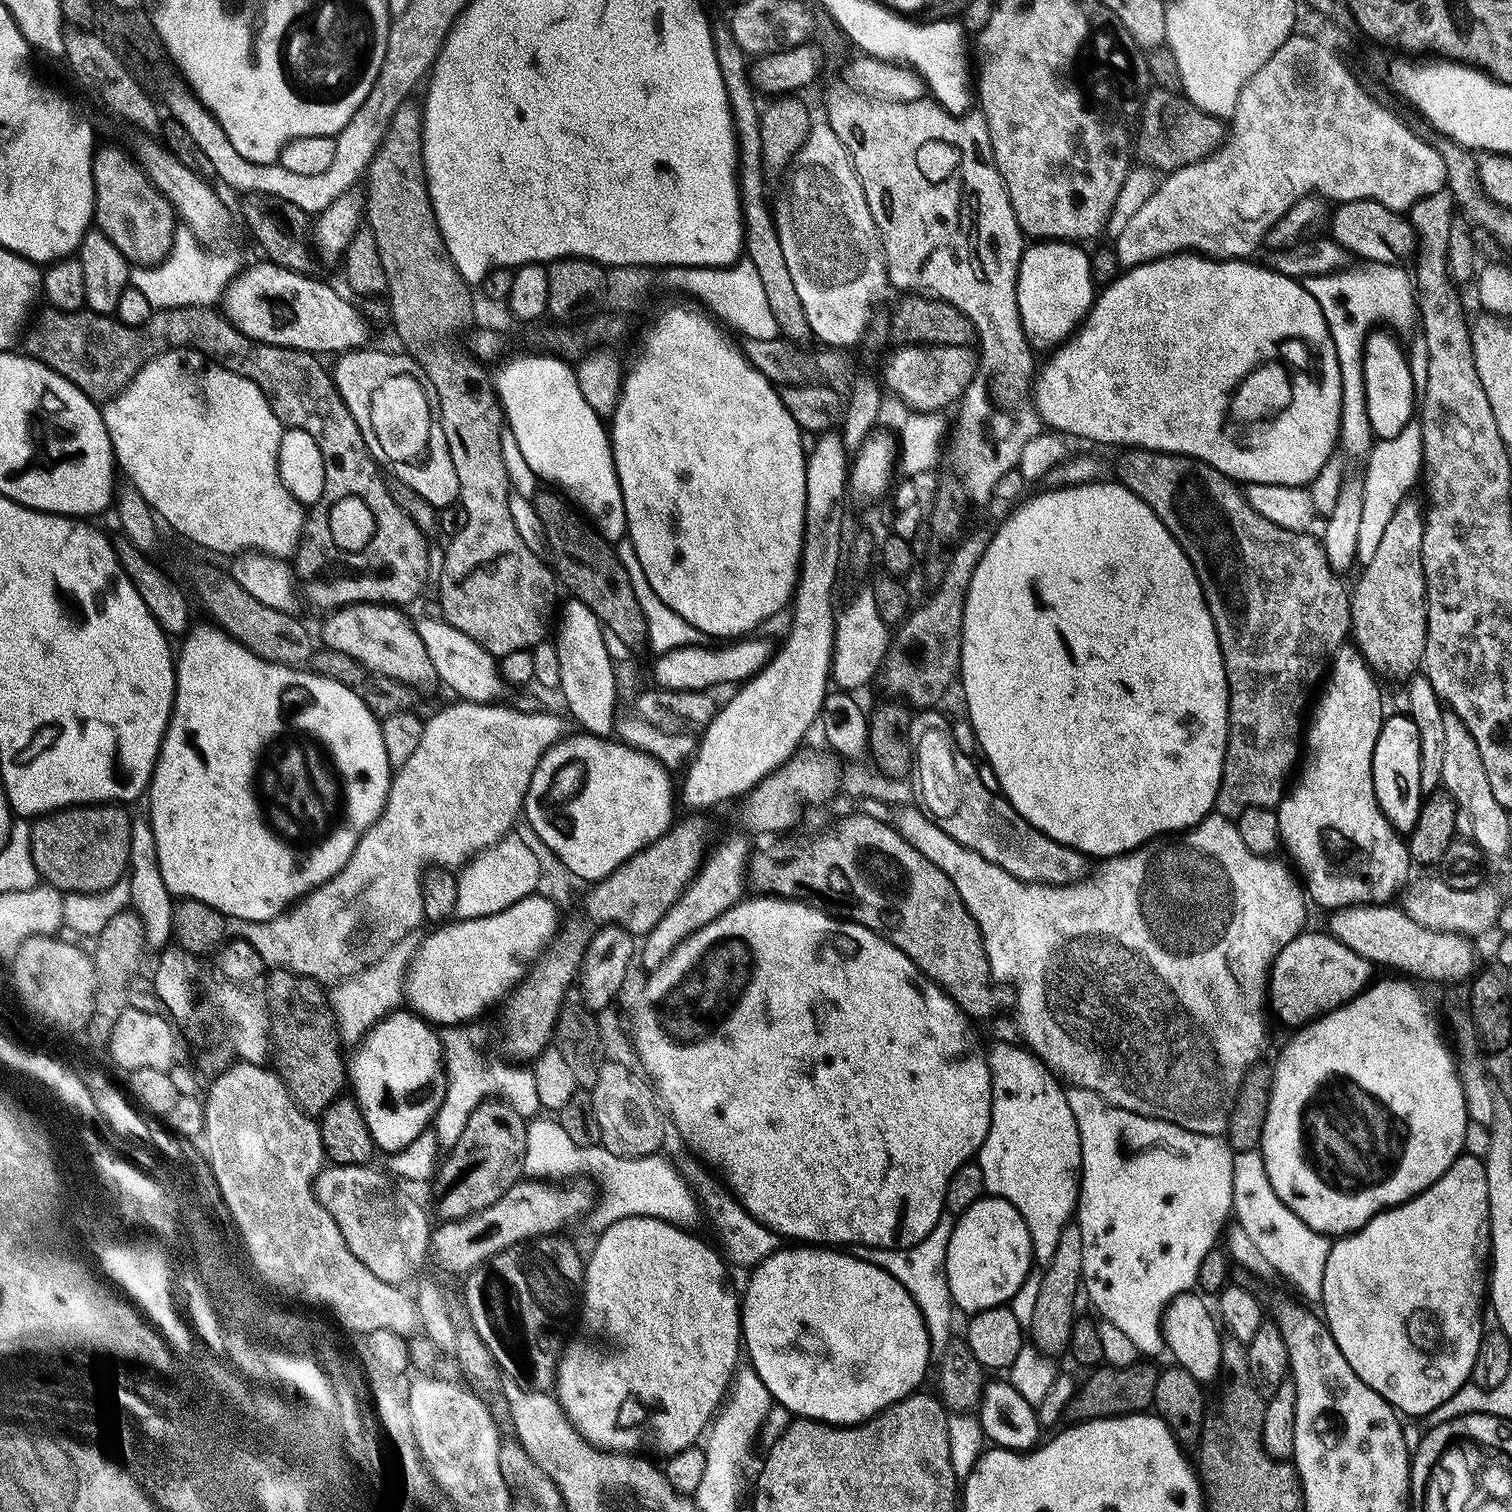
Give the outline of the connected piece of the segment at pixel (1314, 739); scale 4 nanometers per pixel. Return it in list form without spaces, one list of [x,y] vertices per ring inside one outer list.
[[[1341,646],[1336,649],[1330,660],[1330,667],[1326,672],[1326,679],[1322,684],[1324,693],[1321,694],[1320,701],[1316,704],[1316,713],[1313,714],[1312,721],[1310,721],[1309,724],[1307,721],[1306,724],[1306,751],[1303,753],[1302,763],[1298,768],[1298,775],[1295,777],[1291,787],[1285,791],[1283,800],[1280,801],[1278,807],[1275,809],[1283,847],[1285,849],[1288,847],[1289,854],[1296,859],[1297,865],[1295,864],[1295,867],[1302,877],[1303,887],[1306,889],[1311,903],[1313,905],[1321,904],[1322,907],[1328,908],[1327,910],[1352,908],[1356,904],[1389,903],[1393,899],[1392,896],[1395,893],[1397,895],[1405,887],[1405,884],[1410,878],[1410,875],[1408,876],[1408,868],[1411,869],[1413,867],[1412,857],[1408,855],[1408,845],[1405,837],[1389,825],[1386,814],[1382,814],[1382,810],[1378,806],[1378,798],[1374,794],[1372,755],[1374,754],[1374,746],[1378,742],[1380,728],[1386,719],[1384,700],[1380,697],[1380,688],[1376,685],[1375,679],[1377,680],[1377,677],[1374,675],[1372,669],[1369,668],[1368,663],[1364,661],[1364,655],[1360,653],[1359,648],[1355,646]]]

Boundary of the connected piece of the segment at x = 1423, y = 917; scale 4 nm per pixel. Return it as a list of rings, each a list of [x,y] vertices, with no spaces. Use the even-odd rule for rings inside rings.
[[[1431,874],[1425,880],[1413,879],[1403,889],[1403,896],[1403,912],[1414,918],[1414,922],[1435,932],[1456,932],[1469,938],[1477,938],[1476,936],[1482,935],[1483,932],[1493,931],[1500,909],[1506,903],[1505,897],[1500,897],[1499,890],[1490,882],[1484,882],[1472,890],[1454,890],[1436,874]]]

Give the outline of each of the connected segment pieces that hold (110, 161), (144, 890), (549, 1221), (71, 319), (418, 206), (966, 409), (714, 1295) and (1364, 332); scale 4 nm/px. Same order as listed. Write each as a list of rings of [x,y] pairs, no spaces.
[[[97,147],[92,158],[94,174],[94,224],[118,250],[128,259],[129,265],[160,264],[170,254],[171,244],[178,227],[178,217],[171,202],[152,185],[150,178],[131,155],[127,156],[120,148]]]
[[[136,816],[132,819],[128,867],[131,909],[143,923],[147,947],[162,950],[171,943],[174,936],[174,898],[162,880],[161,868],[158,866],[157,842],[154,839],[151,821],[147,817]]]
[[[521,1178],[517,1180],[494,1206],[486,1206],[486,1210],[478,1210],[478,1214],[470,1214],[461,1220],[445,1220],[437,1223],[432,1229],[432,1242],[430,1256],[437,1260],[448,1272],[461,1272],[467,1274],[473,1268],[479,1268],[481,1264],[488,1263],[488,1259],[510,1246],[533,1239],[537,1236],[550,1236],[561,1231],[563,1224],[571,1220],[587,1217],[592,1211],[594,1203],[594,1188],[588,1182],[545,1182],[543,1179]]]
[[[206,305],[157,308],[149,320],[142,322],[142,326],[126,326],[115,315],[103,316],[87,310],[63,312],[45,307],[43,311],[23,333],[23,351],[50,366],[50,370],[62,374],[62,378],[74,382],[78,390],[97,402],[115,398],[135,378],[138,370],[142,370],[142,366],[174,348],[190,348],[226,370],[242,374],[242,378],[250,378],[250,382],[262,390],[270,410],[274,410],[284,428],[306,430],[306,434],[318,442],[318,450],[322,450],[322,466],[326,466],[326,486],[322,486],[322,498],[307,509],[304,532],[294,553],[294,571],[302,585],[303,595],[305,592],[309,602],[323,610],[343,608],[345,604],[408,606],[404,604],[419,598],[428,580],[429,537],[401,510],[398,502],[390,498],[385,477],[380,477],[376,469],[377,457],[369,441],[362,438],[358,422],[354,422],[350,410],[346,410],[329,369],[324,369],[313,353],[258,342],[234,327],[224,317],[223,311]]]
[[[409,98],[402,102],[402,106],[398,106],[398,110],[394,110],[394,118],[390,122],[390,126],[386,130],[386,134],[382,138],[380,148],[374,154],[374,158],[370,162],[366,173],[366,184],[368,180],[368,188],[366,187],[366,224],[372,229],[374,238],[378,238],[378,255],[382,258],[382,266],[386,266],[386,282],[388,290],[386,299],[391,308],[391,327],[396,327],[396,336],[405,344],[407,351],[416,359],[420,365],[426,370],[426,374],[430,378],[430,382],[434,382],[434,390],[438,394],[438,402],[440,403],[440,421],[442,422],[442,434],[446,434],[446,446],[450,446],[450,458],[454,462],[454,474],[458,474],[458,486],[460,487],[459,502],[462,506],[466,506],[467,523],[463,527],[462,532],[451,537],[448,553],[444,556],[444,565],[440,568],[440,612],[439,615],[448,621],[450,626],[454,626],[458,630],[462,630],[462,634],[466,634],[470,638],[474,638],[474,642],[478,642],[490,653],[491,656],[497,658],[504,657],[511,652],[532,650],[549,635],[548,623],[550,625],[554,620],[554,609],[557,607],[556,588],[558,589],[558,580],[554,575],[553,569],[547,563],[543,564],[541,557],[531,552],[529,546],[522,542],[521,535],[518,534],[517,527],[514,526],[514,519],[511,518],[510,506],[508,505],[508,495],[510,493],[510,485],[508,483],[508,471],[506,470],[506,462],[502,462],[502,446],[500,445],[500,433],[502,431],[502,409],[500,400],[496,396],[496,390],[492,386],[489,373],[485,365],[479,360],[466,354],[463,356],[460,352],[455,352],[450,345],[444,344],[444,340],[448,340],[452,336],[452,332],[460,332],[472,320],[472,296],[470,293],[470,285],[462,278],[462,274],[458,274],[458,270],[454,266],[454,262],[448,257],[446,250],[446,242],[440,233],[440,227],[436,221],[434,214],[434,206],[430,202],[430,194],[428,193],[428,175],[424,172],[424,114],[419,103],[415,104],[415,99]]]
[[[848,86],[836,88],[829,94],[826,123],[832,127],[834,134],[838,134],[838,138],[842,138],[842,146],[846,146],[856,167],[858,178],[865,188],[866,202],[870,206],[870,214],[874,218],[876,228],[880,232],[884,256],[888,260],[889,285],[893,289],[901,288],[901,293],[904,294],[923,294],[933,300],[945,300],[972,323],[978,340],[980,336],[978,374],[969,382],[969,386],[963,394],[962,403],[959,405],[960,413],[957,414],[956,424],[954,420],[954,427],[950,432],[950,444],[952,440],[952,468],[956,471],[954,476],[959,483],[960,491],[971,503],[973,500],[976,504],[984,504],[988,499],[991,501],[995,497],[996,487],[998,481],[1002,479],[1002,474],[1006,474],[1010,469],[1019,465],[1026,442],[1030,442],[1030,438],[1040,435],[1042,431],[1042,421],[1036,412],[1034,399],[1034,364],[1032,368],[1034,350],[1029,346],[1026,334],[1022,330],[1016,301],[1016,275],[1020,269],[1020,255],[1025,250],[1026,240],[1020,231],[1014,210],[1010,206],[1010,198],[1000,177],[1000,171],[996,168],[988,123],[985,122],[979,111],[972,110],[965,115],[955,116],[931,98],[918,101],[894,101],[877,98],[875,95],[865,94],[863,91],[855,91]]]
[[[635,1216],[634,1218],[622,1218],[618,1222],[614,1222],[614,1226],[610,1226],[606,1231],[599,1233],[595,1237],[596,1245],[592,1248],[592,1253],[587,1253],[586,1263],[584,1265],[584,1294],[582,1297],[582,1316],[584,1312],[584,1336],[585,1340],[576,1340],[565,1347],[560,1364],[556,1368],[556,1382],[554,1385],[554,1395],[556,1401],[562,1406],[562,1410],[568,1415],[568,1420],[578,1430],[578,1434],[582,1434],[582,1438],[586,1438],[588,1444],[593,1444],[596,1448],[603,1448],[605,1452],[623,1452],[625,1454],[635,1453],[640,1450],[643,1444],[649,1444],[656,1452],[661,1452],[661,1457],[667,1458],[673,1456],[678,1450],[683,1448],[693,1447],[697,1443],[696,1440],[709,1427],[710,1421],[717,1415],[718,1409],[721,1407],[722,1401],[725,1399],[726,1393],[729,1391],[730,1385],[735,1377],[738,1367],[738,1361],[742,1356],[742,1333],[740,1330],[740,1306],[738,1303],[738,1296],[728,1289],[728,1276],[724,1273],[725,1261],[722,1259],[721,1253],[715,1248],[712,1249],[710,1245],[704,1240],[699,1240],[698,1237],[692,1236],[691,1231],[676,1228],[672,1224],[667,1224],[664,1220],[658,1218],[650,1218],[649,1216]]]
[[[1364,262],[1361,268],[1312,276],[1303,281],[1309,294],[1322,306],[1326,326],[1334,338],[1338,370],[1342,374],[1342,410],[1340,411],[1340,448],[1348,456],[1367,457],[1374,445],[1374,435],[1367,418],[1366,390],[1363,384],[1364,340],[1377,326],[1388,330],[1413,327],[1417,319],[1414,280],[1400,264]]]

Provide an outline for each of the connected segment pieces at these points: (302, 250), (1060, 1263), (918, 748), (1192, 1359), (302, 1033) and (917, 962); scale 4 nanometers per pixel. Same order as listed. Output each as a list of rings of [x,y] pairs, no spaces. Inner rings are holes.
[[[246,192],[240,196],[239,215],[244,216],[249,230],[252,231],[253,238],[260,243],[261,250],[268,255],[265,257],[271,263],[288,268],[291,272],[308,274],[313,271],[312,256],[314,260],[314,252],[309,244],[309,213],[303,212],[298,206],[294,206],[294,202],[286,202],[282,198],[274,198],[270,194]]]
[[[1069,1222],[1058,1238],[1058,1247],[1054,1250],[1054,1258],[1043,1265],[1040,1285],[1038,1286],[1038,1302],[1034,1305],[1034,1318],[1030,1325],[1030,1344],[1037,1351],[1056,1358],[1056,1355],[1067,1349],[1068,1339],[1072,1333],[1074,1313],[1072,1299],[1074,1290],[1082,1283],[1082,1234],[1080,1225]]]
[[[920,710],[912,717],[910,738],[914,745],[914,780],[918,785],[918,800],[928,817],[954,842],[982,854],[986,862],[994,862],[994,866],[1002,866],[1006,874],[1014,874],[1014,878],[1025,880],[1031,884],[1076,884],[1089,875],[1089,857],[1074,848],[1059,844],[1054,838],[1042,834],[1003,795],[986,790],[982,786],[982,778],[978,778],[975,770],[964,773],[965,757],[956,751],[952,737],[953,721],[947,720],[940,710]]]
[[[1195,1291],[1178,1293],[1164,1310],[1162,1331],[1167,1355],[1172,1355],[1176,1359],[1173,1361],[1185,1368],[1201,1386],[1208,1386],[1215,1376],[1221,1375],[1222,1328],[1210,1304],[1203,1299],[1207,1300]]]
[[[276,970],[271,973],[271,983],[280,991],[278,996],[278,1016],[284,1019],[284,1053],[280,1060],[284,1063],[282,1079],[288,1088],[289,1094],[302,1111],[309,1114],[322,1114],[327,1110],[336,1097],[346,1088],[346,1052],[340,1049],[342,1028],[336,1018],[336,1009],[333,1001],[324,991],[325,985],[319,980],[312,980],[309,976],[297,976],[294,972]]]
[[[844,816],[833,826],[832,830],[820,832],[817,836],[808,836],[805,840],[782,839],[786,838],[777,839],[780,841],[777,844],[770,845],[768,852],[760,852],[757,856],[755,853],[748,861],[750,884],[751,887],[752,884],[756,887],[755,891],[757,893],[769,896],[783,896],[785,900],[803,900],[805,904],[810,904],[814,908],[820,908],[823,912],[827,912],[829,916],[835,916],[853,924],[866,926],[866,930],[878,934],[883,940],[890,942],[898,950],[902,950],[902,954],[906,954],[910,958],[910,962],[914,962],[914,966],[918,966],[918,970],[924,976],[930,977],[938,987],[943,988],[951,996],[952,1001],[958,1004],[962,1011],[964,1011],[965,1016],[969,1018],[975,1018],[977,1021],[979,1021],[978,1019],[988,1020],[991,1016],[1002,1015],[1007,1008],[1008,1011],[1015,1009],[1015,987],[1009,986],[1004,982],[997,983],[1000,984],[997,988],[992,985],[994,983],[992,961],[988,959],[988,955],[984,949],[984,939],[974,922],[974,918],[970,914],[970,910],[966,910],[966,906],[962,902],[958,890],[954,890],[954,882],[950,882],[950,878],[946,878],[946,874],[942,874],[942,870],[938,870],[938,866],[934,866],[930,862],[930,858],[926,858],[926,854],[914,850],[914,846],[910,846],[910,842],[906,842],[906,838],[902,838],[902,834],[896,831],[891,823],[883,824],[876,816]]]

